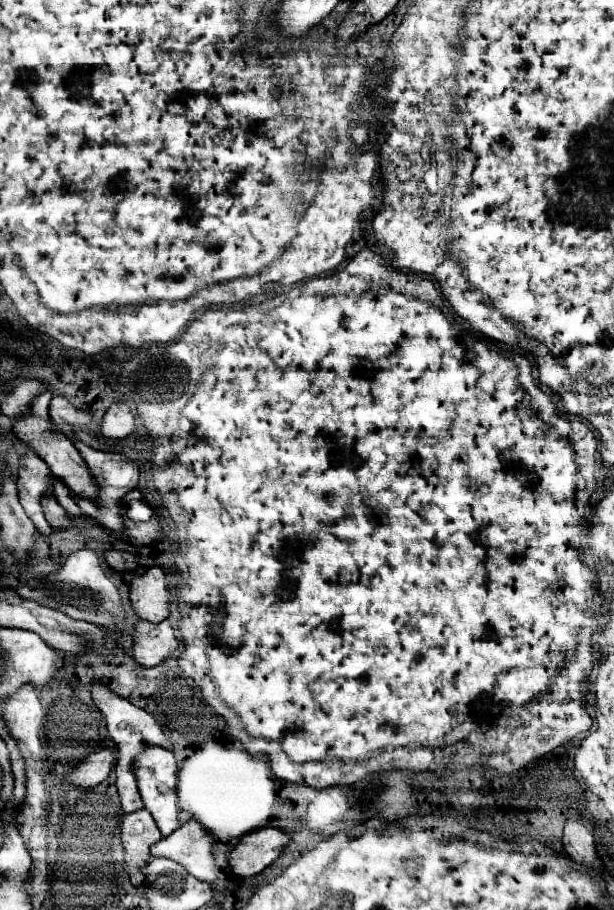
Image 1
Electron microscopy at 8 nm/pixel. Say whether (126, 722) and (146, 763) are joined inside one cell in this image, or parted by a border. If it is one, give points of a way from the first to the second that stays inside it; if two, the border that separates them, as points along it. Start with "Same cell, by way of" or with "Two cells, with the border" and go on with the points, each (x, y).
Two cells, with the border (144, 808), (139, 789), (137, 788), (137, 777), (133, 772), (134, 757), (139, 756), (147, 747), (159, 746), (159, 748), (172, 750)

